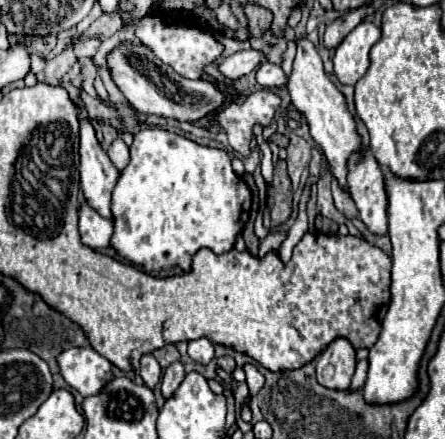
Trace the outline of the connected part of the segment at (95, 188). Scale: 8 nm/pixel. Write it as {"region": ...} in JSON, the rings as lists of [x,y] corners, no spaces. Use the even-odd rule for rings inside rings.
{"region":[[[89,122],[81,124],[81,190],[89,206],[97,210],[103,218],[113,220],[111,214],[111,192],[117,184],[117,170],[111,164],[107,152],[99,146],[95,130]]]}

